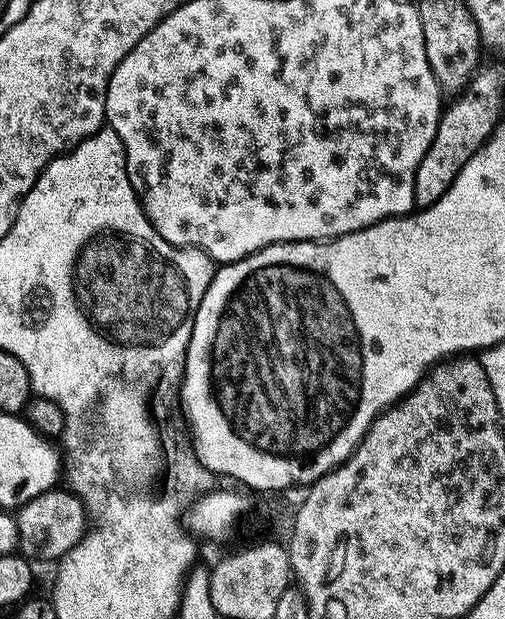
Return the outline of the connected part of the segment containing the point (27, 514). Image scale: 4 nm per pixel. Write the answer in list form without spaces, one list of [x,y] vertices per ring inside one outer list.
[[[71,490],[43,492],[18,509],[16,525],[20,531],[18,548],[25,557],[36,560],[59,561],[89,531],[90,513],[83,500]]]

